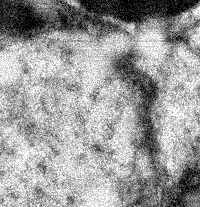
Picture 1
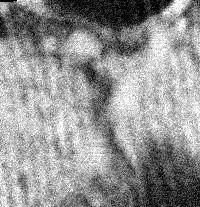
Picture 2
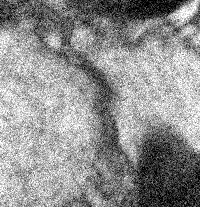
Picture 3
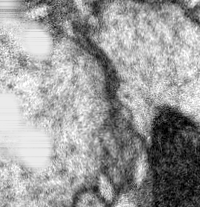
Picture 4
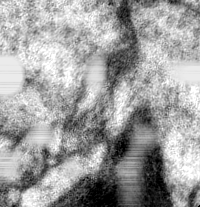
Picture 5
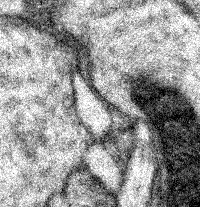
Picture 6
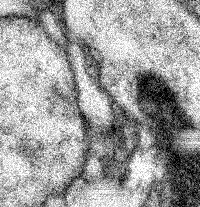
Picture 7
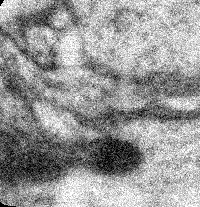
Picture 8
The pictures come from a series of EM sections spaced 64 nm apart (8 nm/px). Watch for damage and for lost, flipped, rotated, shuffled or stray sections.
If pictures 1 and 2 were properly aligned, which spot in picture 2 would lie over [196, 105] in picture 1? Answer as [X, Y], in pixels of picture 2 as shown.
[163, 111]

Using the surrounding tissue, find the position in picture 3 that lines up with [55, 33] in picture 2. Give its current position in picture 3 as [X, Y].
[60, 29]

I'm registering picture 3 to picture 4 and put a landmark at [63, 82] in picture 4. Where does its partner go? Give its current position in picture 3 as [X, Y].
[48, 96]

